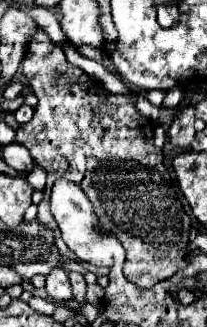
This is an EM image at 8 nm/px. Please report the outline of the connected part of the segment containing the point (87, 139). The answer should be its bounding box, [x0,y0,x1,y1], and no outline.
[17,28,191,288]

